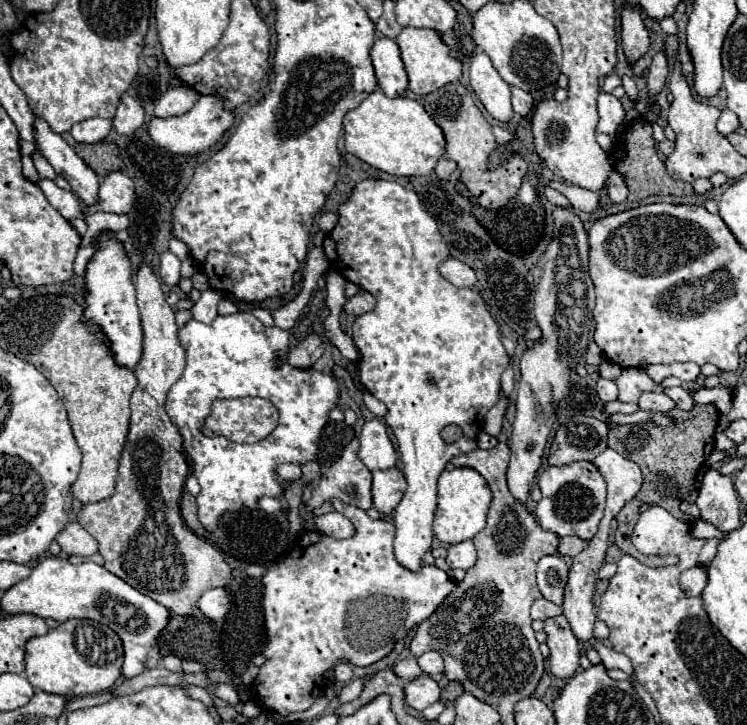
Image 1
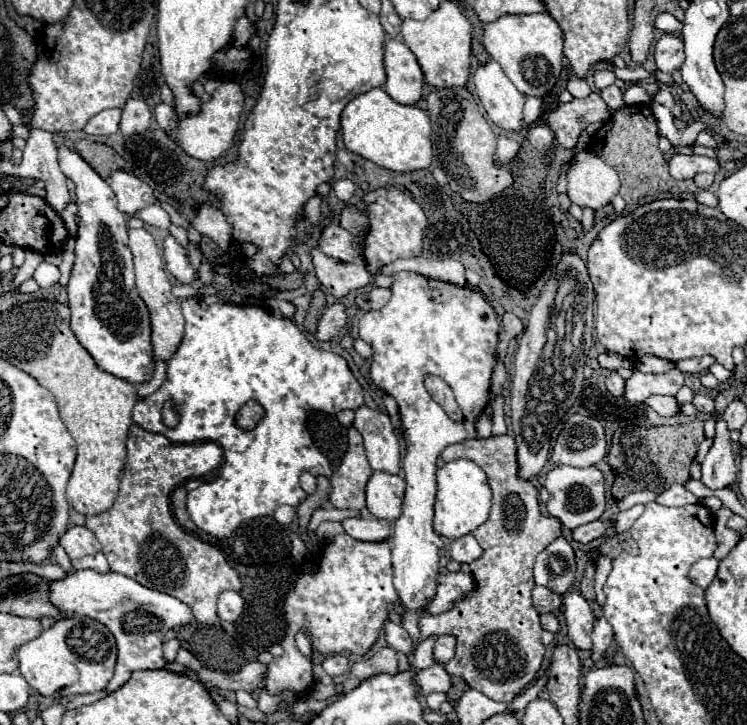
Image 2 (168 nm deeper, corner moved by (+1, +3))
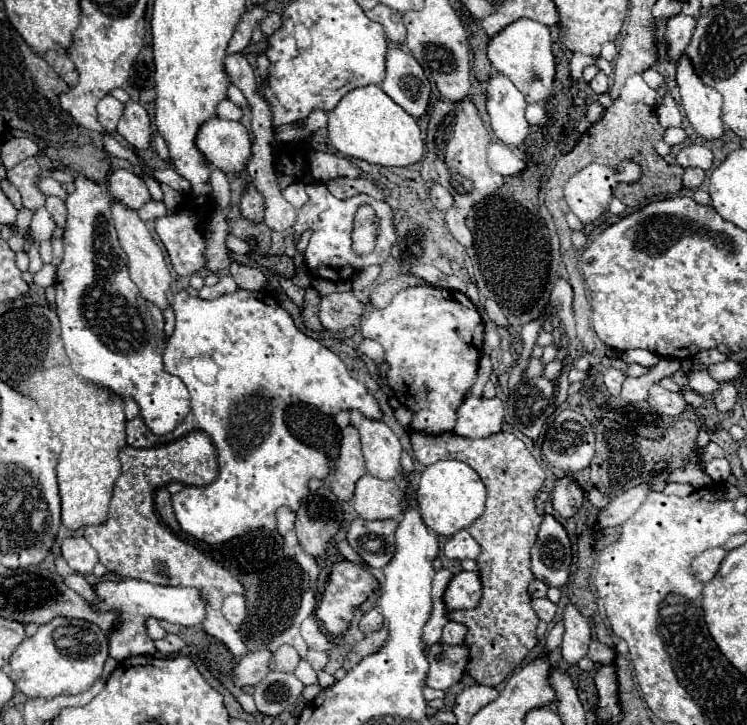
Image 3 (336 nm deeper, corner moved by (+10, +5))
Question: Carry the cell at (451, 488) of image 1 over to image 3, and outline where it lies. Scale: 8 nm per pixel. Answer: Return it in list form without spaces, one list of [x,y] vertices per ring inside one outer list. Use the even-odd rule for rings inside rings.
[[[440,460],[422,470],[418,478],[416,502],[418,502],[424,524],[432,532],[440,536],[452,536],[460,532],[462,528],[468,528],[484,512],[486,488],[480,476],[476,474],[476,470],[472,470],[466,462]]]

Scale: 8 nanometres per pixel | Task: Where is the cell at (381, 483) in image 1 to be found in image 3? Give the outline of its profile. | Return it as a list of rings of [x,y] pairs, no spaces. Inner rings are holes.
[[[366,474],[356,484],[354,508],[364,520],[398,518],[404,512],[402,490],[394,480],[386,482]]]

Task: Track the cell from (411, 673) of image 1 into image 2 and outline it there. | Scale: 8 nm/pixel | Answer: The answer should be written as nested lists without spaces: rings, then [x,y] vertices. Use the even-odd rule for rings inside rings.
[[[435,636],[419,642],[413,656],[409,658],[409,666],[413,670],[423,670],[423,668],[429,668],[433,664],[433,642],[435,642]]]

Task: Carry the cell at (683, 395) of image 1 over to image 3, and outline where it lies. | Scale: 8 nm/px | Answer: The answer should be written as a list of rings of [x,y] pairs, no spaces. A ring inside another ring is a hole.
[[[710,460],[704,468],[704,472],[712,478],[712,480],[726,480],[730,476],[730,466],[728,460]]]

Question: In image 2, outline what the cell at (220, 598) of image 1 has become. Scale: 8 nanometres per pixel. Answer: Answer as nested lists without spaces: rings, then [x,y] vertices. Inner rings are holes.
[[[227,590],[219,594],[217,600],[217,616],[225,622],[235,622],[243,612],[243,598],[235,590]]]

